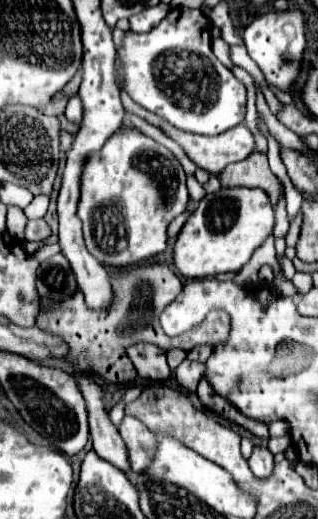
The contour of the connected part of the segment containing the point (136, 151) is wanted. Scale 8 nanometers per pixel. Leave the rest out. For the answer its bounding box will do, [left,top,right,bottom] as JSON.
[78,128,188,266]

